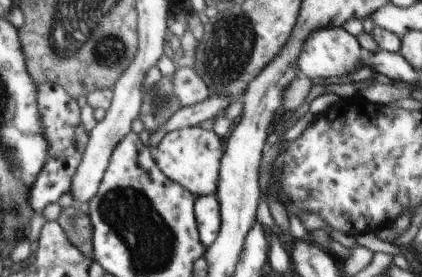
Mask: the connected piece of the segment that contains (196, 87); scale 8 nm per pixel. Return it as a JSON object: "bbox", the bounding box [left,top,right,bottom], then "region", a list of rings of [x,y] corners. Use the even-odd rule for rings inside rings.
{"bbox":[172,67,212,107],"region":[[[192,67],[172,69],[172,86],[182,107],[198,104],[212,94],[204,80],[198,76],[196,68]]]}

